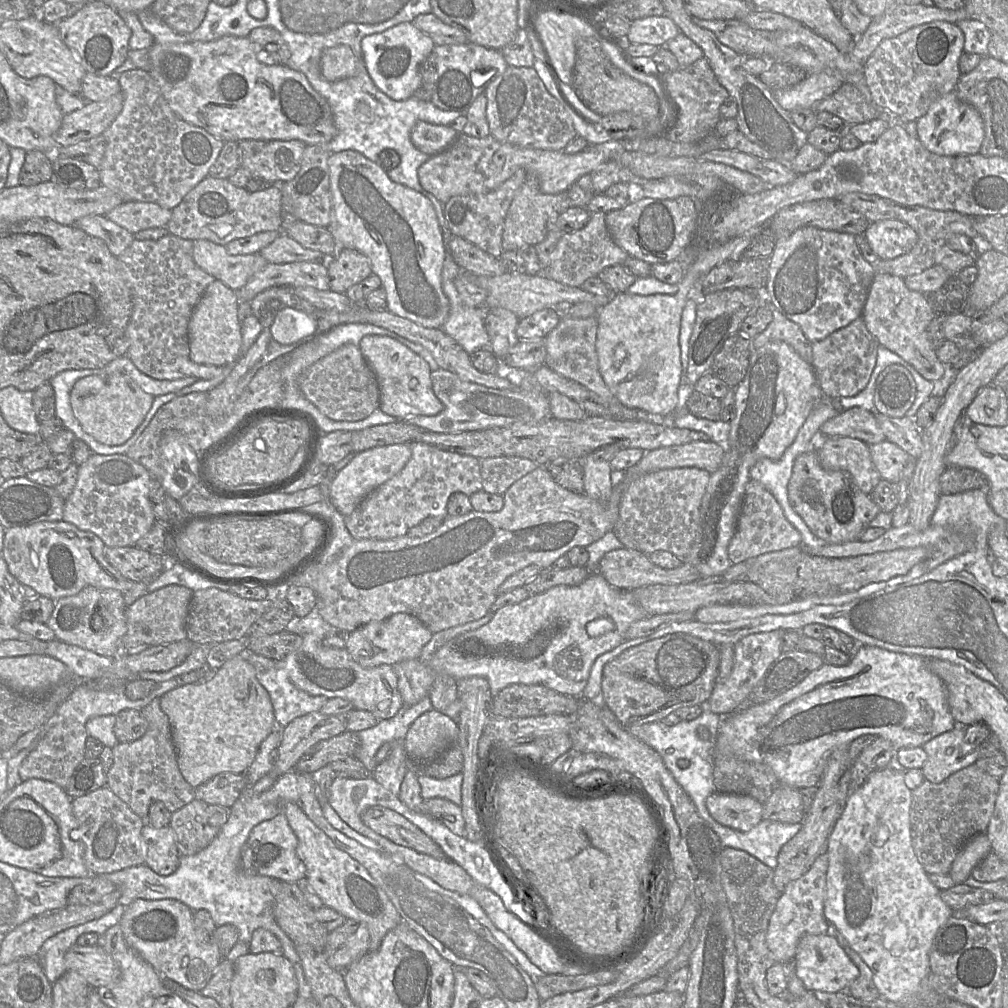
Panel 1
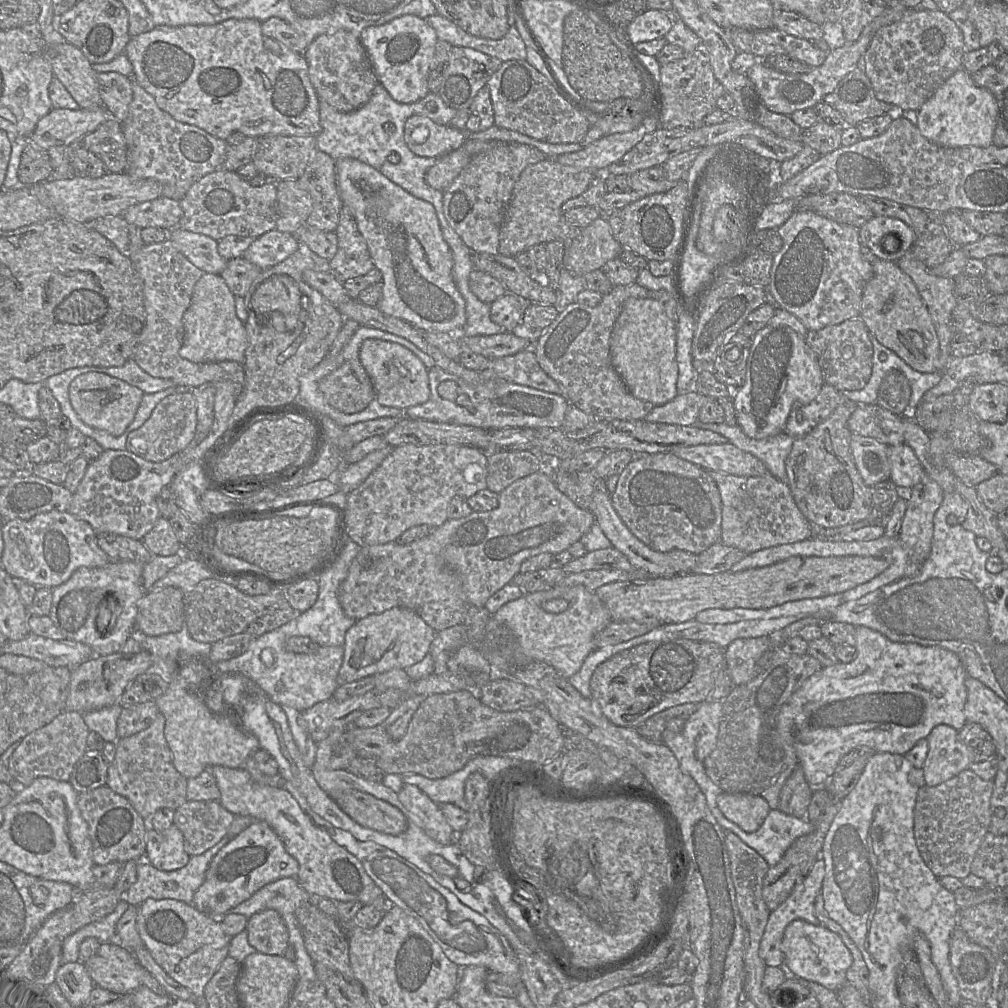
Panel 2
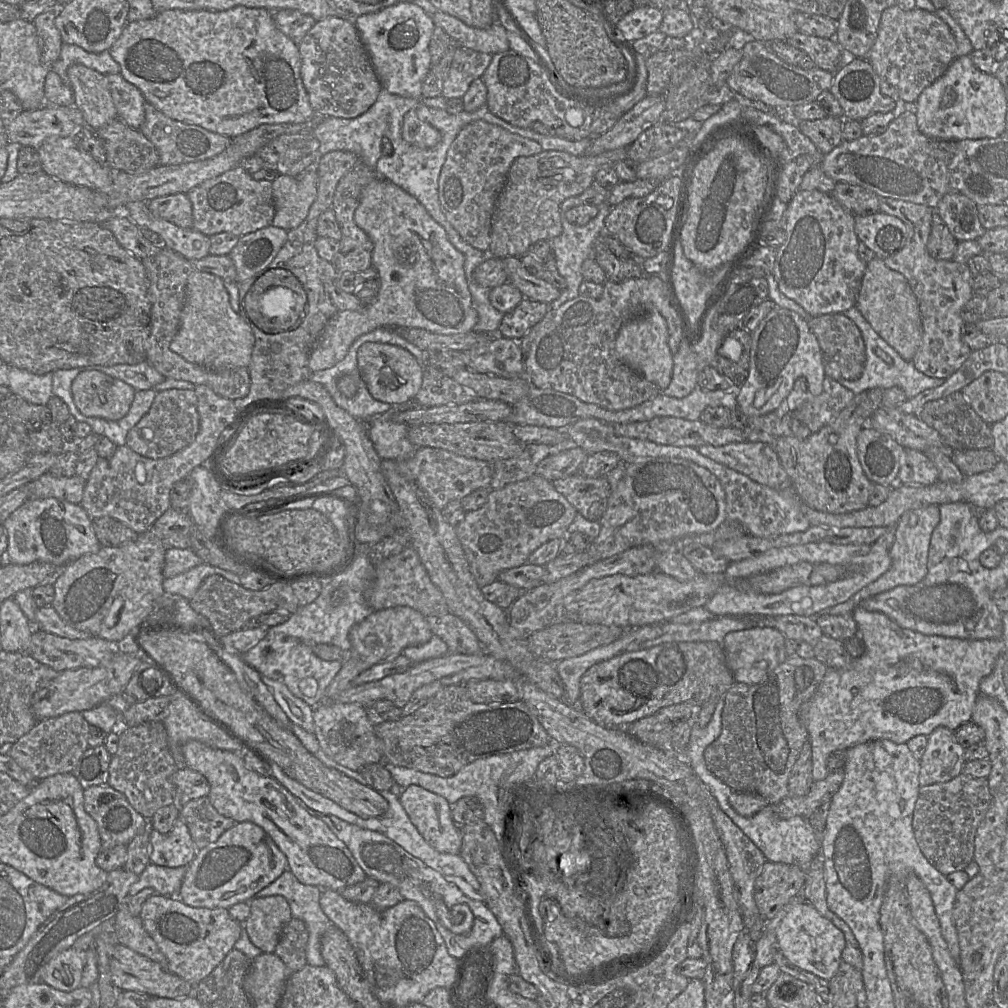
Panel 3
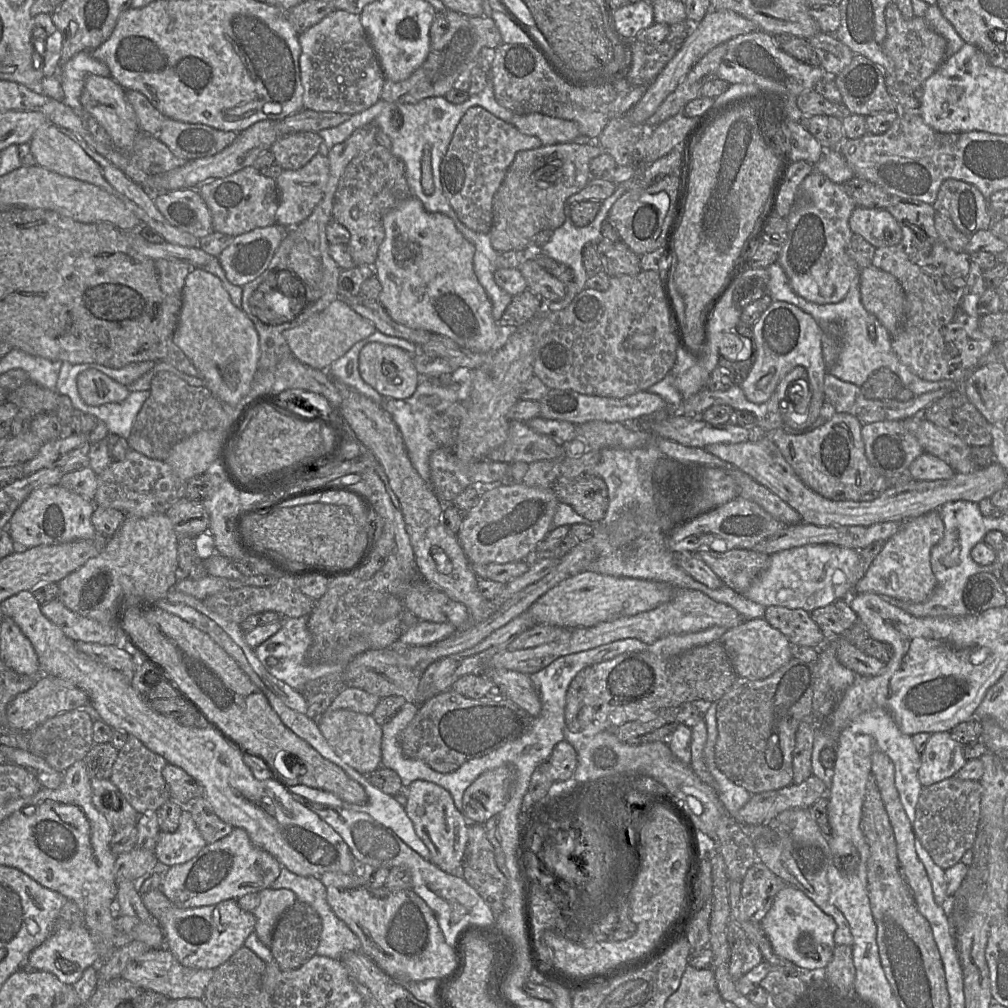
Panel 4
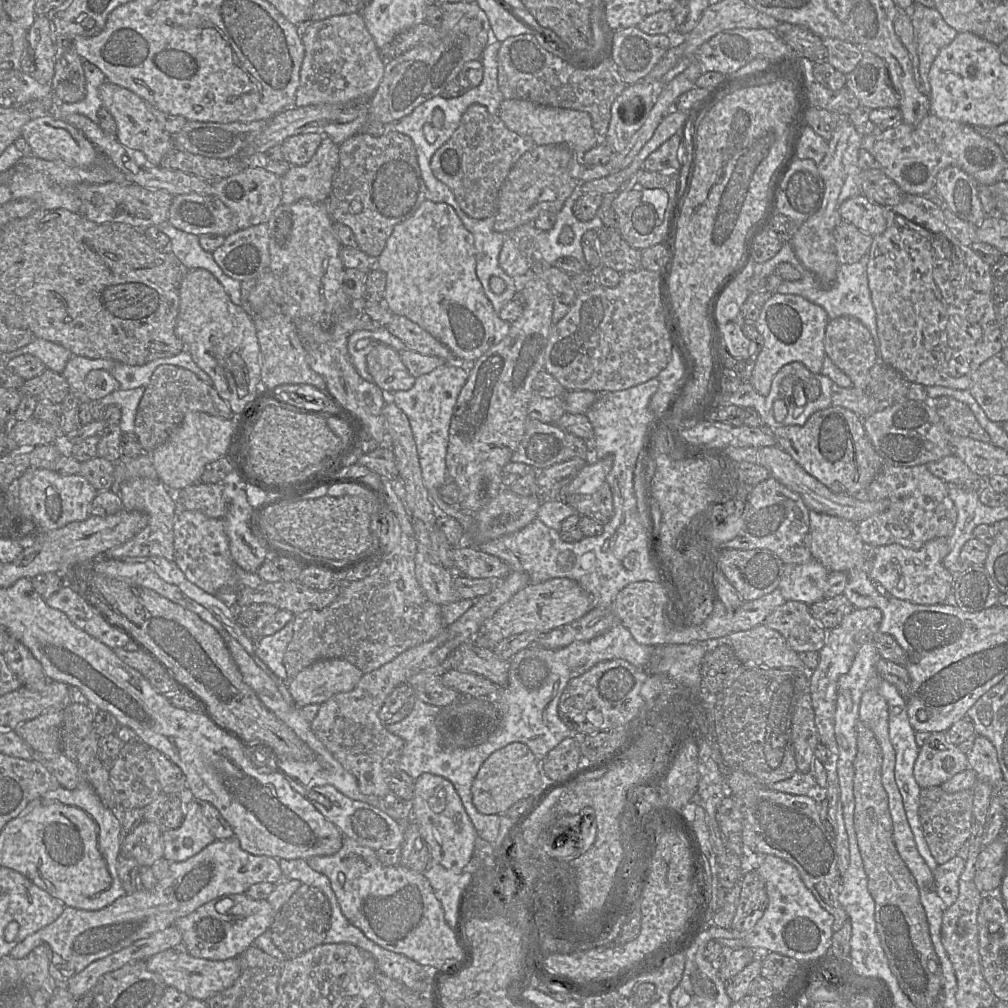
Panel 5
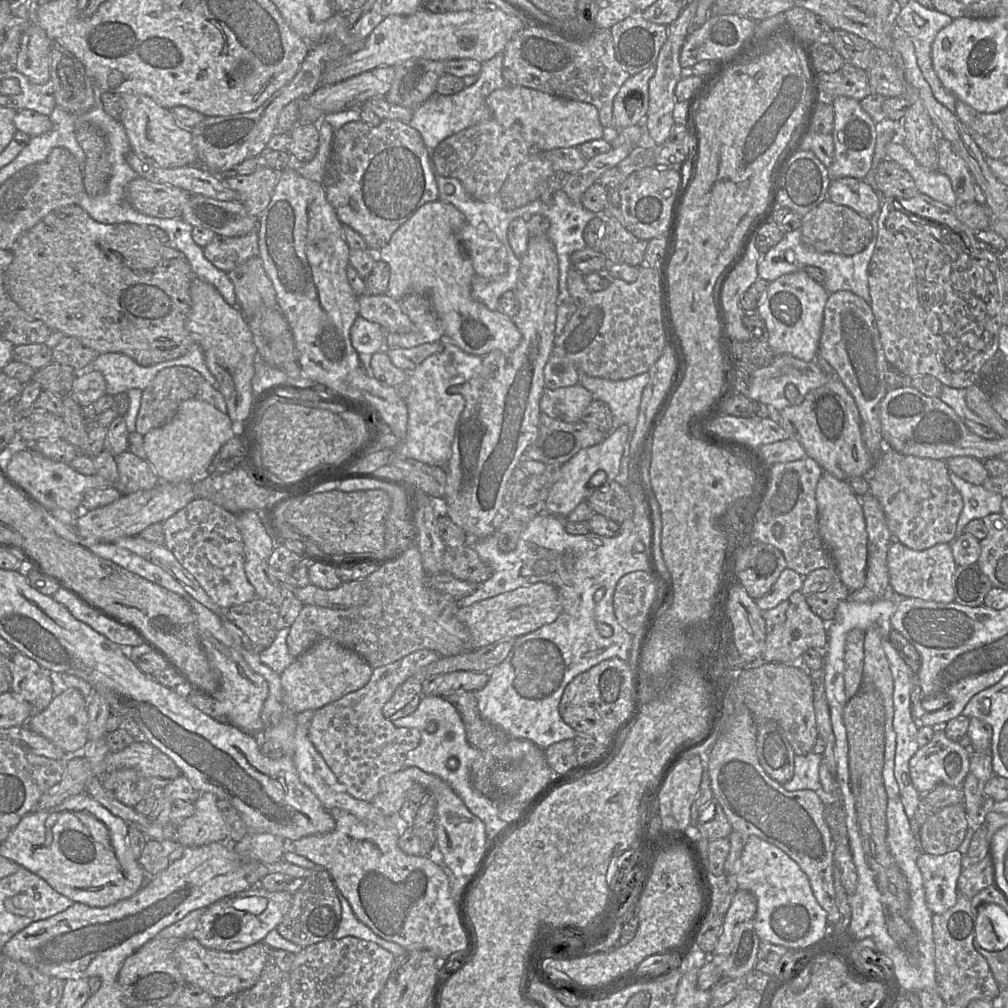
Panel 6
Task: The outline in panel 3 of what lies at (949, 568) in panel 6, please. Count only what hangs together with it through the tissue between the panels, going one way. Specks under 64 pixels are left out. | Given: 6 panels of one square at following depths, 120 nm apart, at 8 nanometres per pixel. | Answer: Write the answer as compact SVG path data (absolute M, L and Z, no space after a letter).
M928 505L905 512L895 525L895 539L888 550L891 558L890 568L877 580L868 584L847 601L823 610L819 614L844 615L851 614L860 603L879 593L901 585L915 585L927 574L927 560L932 533L940 521L938 505Z

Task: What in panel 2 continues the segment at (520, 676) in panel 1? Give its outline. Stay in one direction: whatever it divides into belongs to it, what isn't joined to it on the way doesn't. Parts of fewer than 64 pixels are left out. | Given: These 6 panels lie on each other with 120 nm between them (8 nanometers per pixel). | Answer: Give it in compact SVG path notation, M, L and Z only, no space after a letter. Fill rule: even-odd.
M582 585L554 586L548 590L526 593L505 604L493 617L511 631L524 657L554 667L567 679L581 668L585 658L596 649L595 636L612 622L609 610L596 593ZM556 598L566 599L569 607L561 613L546 612L544 603Z

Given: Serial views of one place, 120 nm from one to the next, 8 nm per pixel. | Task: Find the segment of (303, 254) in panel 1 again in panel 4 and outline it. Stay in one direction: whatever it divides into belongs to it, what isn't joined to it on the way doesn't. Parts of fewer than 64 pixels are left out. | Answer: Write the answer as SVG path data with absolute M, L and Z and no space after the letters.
M274 223L233 237L217 257L227 279L243 287L260 276L269 266L287 229Z

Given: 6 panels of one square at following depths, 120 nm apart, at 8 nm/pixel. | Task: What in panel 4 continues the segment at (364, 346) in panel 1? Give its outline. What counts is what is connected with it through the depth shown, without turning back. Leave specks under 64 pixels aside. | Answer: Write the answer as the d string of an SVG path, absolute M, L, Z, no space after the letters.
M378 342L368 343L361 350L359 372L363 381L380 395L399 400L411 397L422 378L415 368L410 353L399 347Z

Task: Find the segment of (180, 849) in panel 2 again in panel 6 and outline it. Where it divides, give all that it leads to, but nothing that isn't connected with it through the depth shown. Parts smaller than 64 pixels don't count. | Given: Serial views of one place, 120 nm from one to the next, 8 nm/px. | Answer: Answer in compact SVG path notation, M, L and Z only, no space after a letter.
M202 793L194 804L194 813L176 827L175 842L190 848L228 839L224 817L217 806L218 797Z

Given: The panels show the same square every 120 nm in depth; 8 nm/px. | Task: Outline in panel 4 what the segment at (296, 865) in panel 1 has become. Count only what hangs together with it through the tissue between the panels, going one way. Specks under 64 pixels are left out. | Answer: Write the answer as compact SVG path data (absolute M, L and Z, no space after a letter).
M234 828L227 836L207 844L191 860L169 867L160 891L178 908L210 906L270 888L281 868L277 858L252 843L246 830Z

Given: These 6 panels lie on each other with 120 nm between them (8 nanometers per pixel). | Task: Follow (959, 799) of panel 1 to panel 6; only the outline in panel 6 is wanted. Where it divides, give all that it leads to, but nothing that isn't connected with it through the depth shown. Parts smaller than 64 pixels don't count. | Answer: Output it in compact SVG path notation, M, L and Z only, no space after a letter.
M963 803L945 806L930 815L919 831L924 853L943 855L958 849L964 839L967 816Z

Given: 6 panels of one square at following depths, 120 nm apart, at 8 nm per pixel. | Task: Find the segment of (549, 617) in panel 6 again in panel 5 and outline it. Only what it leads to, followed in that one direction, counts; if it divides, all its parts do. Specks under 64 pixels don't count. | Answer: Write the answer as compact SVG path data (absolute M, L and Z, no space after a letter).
M554 578L529 583L485 621L478 635L483 635L490 643L496 644L509 636L524 632L545 634L581 618L593 607L591 596L573 580Z

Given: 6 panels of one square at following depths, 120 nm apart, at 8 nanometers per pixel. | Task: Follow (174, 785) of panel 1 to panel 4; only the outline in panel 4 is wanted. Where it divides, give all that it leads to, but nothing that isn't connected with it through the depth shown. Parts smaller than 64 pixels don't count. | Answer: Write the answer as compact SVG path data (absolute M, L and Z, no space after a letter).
M129 735L118 752L109 779L140 815L157 811L170 799L169 787L162 776L162 770L167 763L161 755L149 750L138 738Z

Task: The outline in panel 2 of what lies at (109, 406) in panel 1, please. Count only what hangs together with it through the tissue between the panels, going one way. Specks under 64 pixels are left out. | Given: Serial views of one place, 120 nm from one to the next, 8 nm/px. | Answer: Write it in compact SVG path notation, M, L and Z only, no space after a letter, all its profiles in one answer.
M90 372L76 377L69 386L69 400L77 416L88 426L120 436L133 421L144 393L123 380Z

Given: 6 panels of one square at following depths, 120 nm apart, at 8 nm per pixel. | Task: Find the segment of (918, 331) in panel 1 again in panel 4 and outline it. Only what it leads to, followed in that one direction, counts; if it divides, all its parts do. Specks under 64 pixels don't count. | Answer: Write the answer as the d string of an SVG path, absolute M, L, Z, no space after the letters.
M873 265L861 269L860 294L864 308L886 328L891 337L902 329L906 298L902 285L890 273Z

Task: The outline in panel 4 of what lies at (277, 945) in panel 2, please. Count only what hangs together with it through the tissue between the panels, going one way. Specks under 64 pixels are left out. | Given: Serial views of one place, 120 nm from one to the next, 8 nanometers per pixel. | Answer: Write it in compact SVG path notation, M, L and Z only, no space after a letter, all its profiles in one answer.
M266 888L259 895L260 903L252 911L256 918L254 933L264 945L270 947L278 920L297 899L293 891L284 888Z

